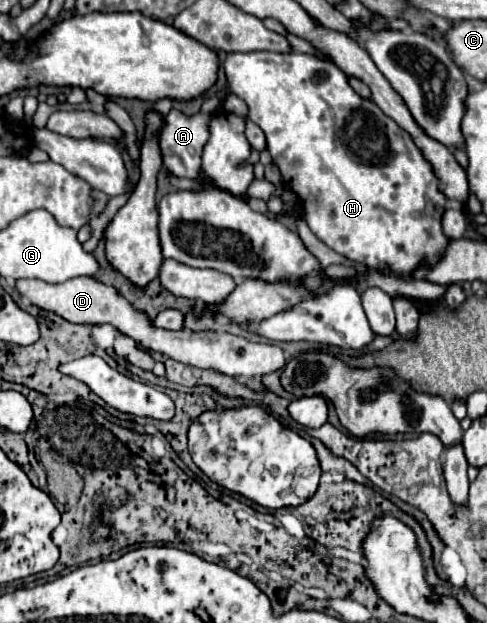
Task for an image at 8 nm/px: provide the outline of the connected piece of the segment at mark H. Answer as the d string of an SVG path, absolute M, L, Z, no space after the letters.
M235 52L235 54L227 54L227 58L223 62L223 70L225 70L227 82L229 82L229 90L247 102L249 120L253 120L265 132L267 150L271 152L273 164L279 168L279 172L283 176L285 188L289 188L291 192L297 194L303 218L307 220L309 228L323 244L327 244L331 250L351 258L355 262L361 262L369 268L391 268L391 272L399 272L397 278L401 278L401 280L411 280L411 268L415 268L415 264L419 264L419 260L435 260L435 256L439 256L439 252L443 252L443 248L447 248L451 238L445 236L441 220L443 220L449 198L443 196L443 184L439 184L435 170L431 168L431 162L423 156L423 152L415 144L415 140L411 140L409 132L403 132L403 128L399 128L399 124L395 124L395 120L391 120L387 114L383 114L383 110L375 102L361 98L351 88L347 76L335 64L321 60L319 56L301 54L301 52L285 52L285 54L281 54L281 52L245 52L245 54Z

